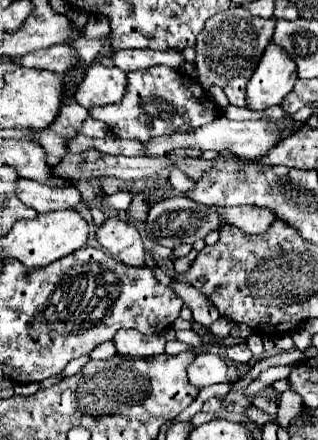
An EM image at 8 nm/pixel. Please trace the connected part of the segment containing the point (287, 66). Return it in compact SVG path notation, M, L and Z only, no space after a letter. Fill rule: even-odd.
M269 43L247 83L247 107L267 109L279 105L297 81L297 65L283 47Z

